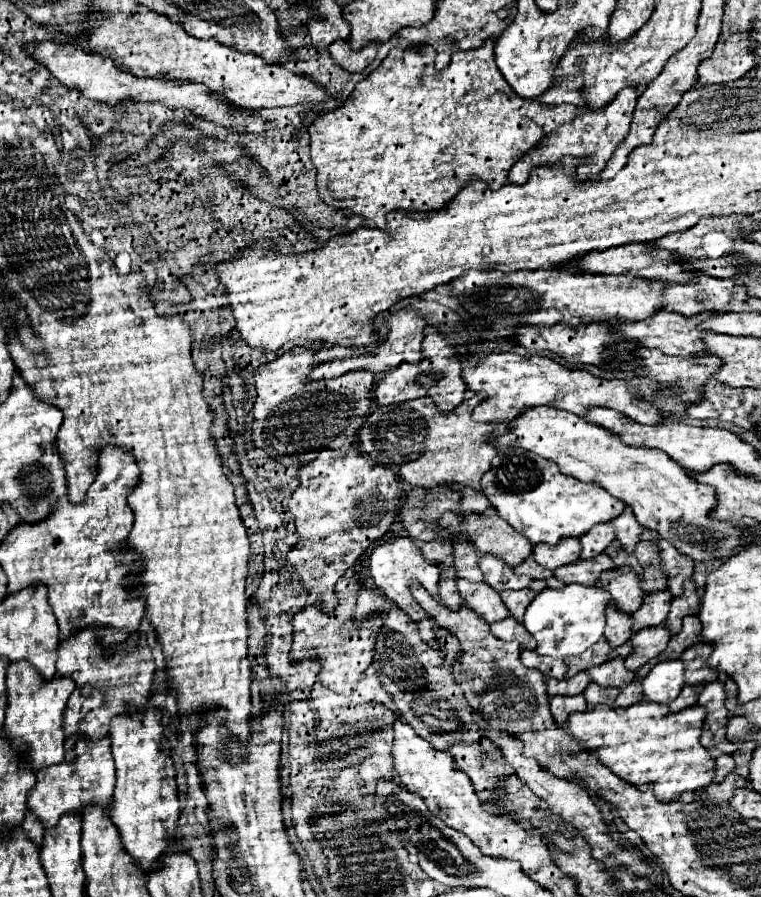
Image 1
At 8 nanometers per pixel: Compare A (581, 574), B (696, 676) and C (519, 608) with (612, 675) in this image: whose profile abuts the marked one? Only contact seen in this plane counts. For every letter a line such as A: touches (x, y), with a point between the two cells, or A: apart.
A: apart
B: apart
C: apart

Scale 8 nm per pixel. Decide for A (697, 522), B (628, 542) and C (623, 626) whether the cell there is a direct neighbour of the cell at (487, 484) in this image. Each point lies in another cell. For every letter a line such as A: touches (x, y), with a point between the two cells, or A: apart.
A: touches (564, 473)
B: touches (618, 515)
C: apart

